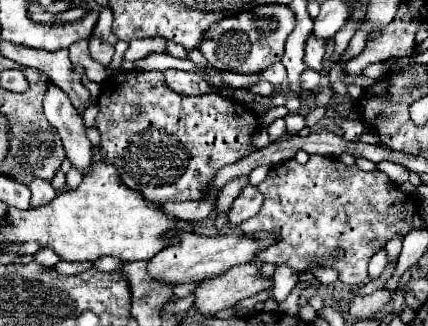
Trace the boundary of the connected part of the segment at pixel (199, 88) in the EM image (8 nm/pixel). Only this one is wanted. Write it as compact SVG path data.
M168 69L168 71L164 71L164 75L166 75L166 81L168 81L168 87L172 87L182 97L206 95L206 93L210 93L210 89L214 89L202 79L202 75L196 75L196 73Z

